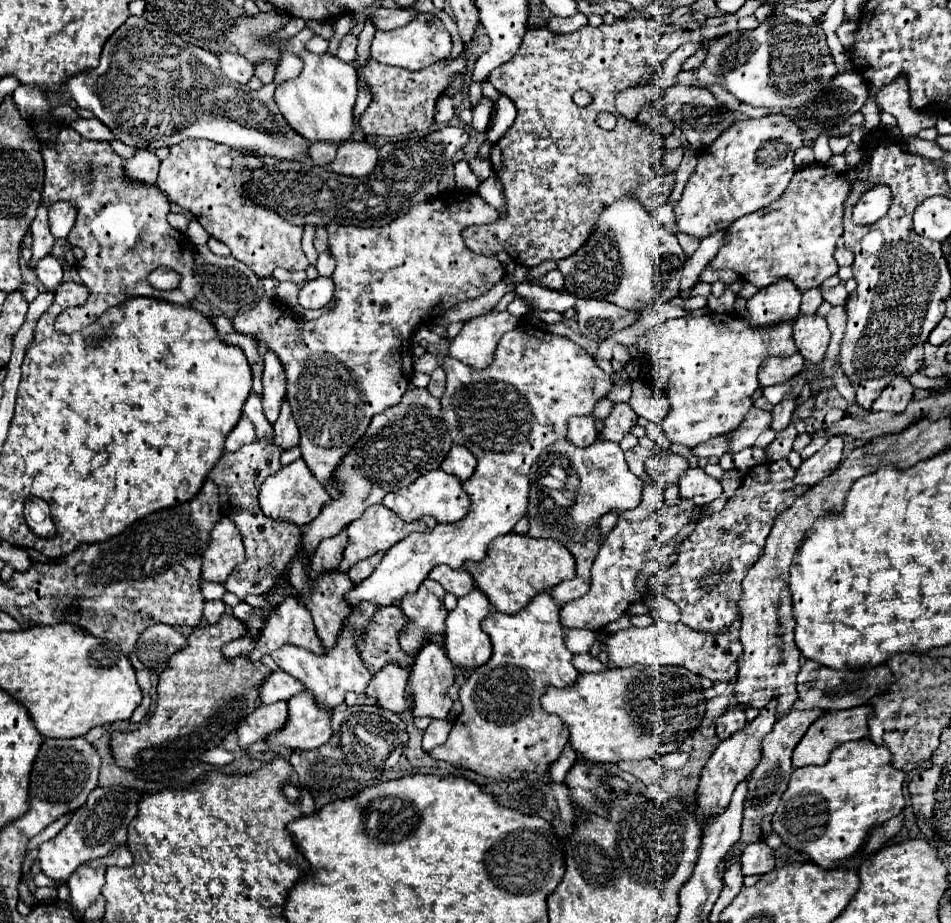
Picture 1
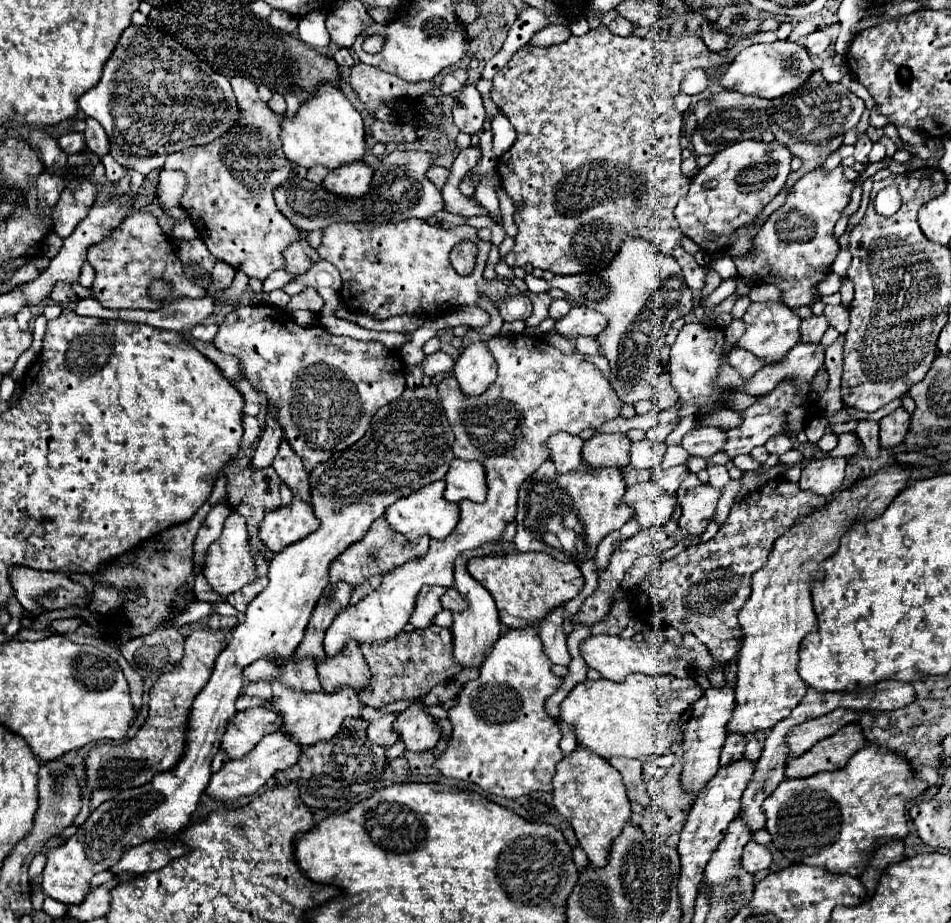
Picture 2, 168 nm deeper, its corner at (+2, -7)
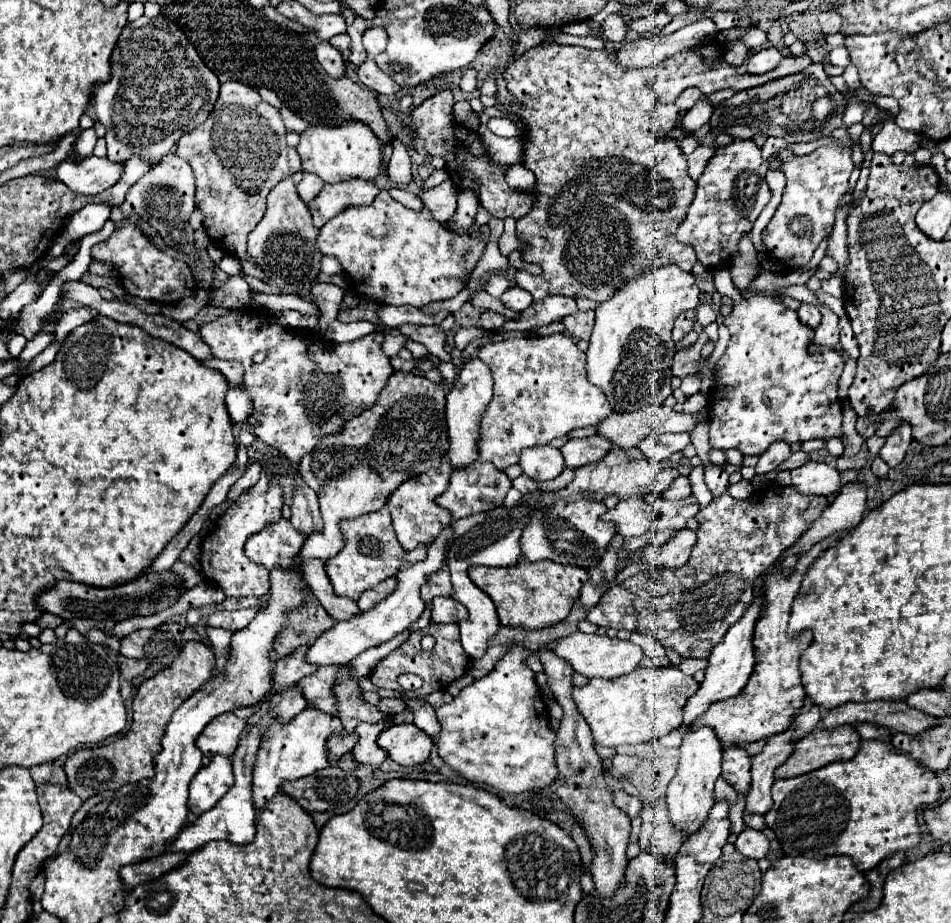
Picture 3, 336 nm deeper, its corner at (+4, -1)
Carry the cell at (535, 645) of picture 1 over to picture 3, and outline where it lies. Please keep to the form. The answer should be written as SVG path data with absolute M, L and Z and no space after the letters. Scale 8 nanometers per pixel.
M511 643L509 649L507 649L507 653L495 663L495 669L493 669L493 671L489 671L485 677L473 681L471 685L463 687L461 693L459 693L451 703L447 703L447 705L443 705L443 707L437 709L437 719L441 721L441 727L443 727L441 735L437 737L439 757L441 757L453 771L457 771L461 777L465 777L467 781L485 783L485 785L501 791L501 793L511 793L511 795L513 795L513 793L523 793L523 791L529 791L529 789L537 789L537 787L547 787L547 785L551 785L551 781L557 777L557 767L555 767L555 737L557 737L557 735L555 735L555 731L549 727L547 705L545 705L545 701L543 701L543 697L541 697L541 693L539 693L539 687L537 687L537 683L535 683L535 673L533 673L533 671L529 669L529 665L527 665L527 655L529 655L529 651L523 647L523 643Z

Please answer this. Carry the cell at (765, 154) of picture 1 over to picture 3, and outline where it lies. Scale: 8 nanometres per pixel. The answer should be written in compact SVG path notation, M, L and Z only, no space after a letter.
M753 139L733 141L719 147L709 159L703 175L697 181L697 193L687 209L685 221L677 229L677 241L693 245L697 259L707 269L723 267L737 251L737 241L745 231L751 231L755 219L771 199L771 189L765 181L769 161L761 157L761 149Z

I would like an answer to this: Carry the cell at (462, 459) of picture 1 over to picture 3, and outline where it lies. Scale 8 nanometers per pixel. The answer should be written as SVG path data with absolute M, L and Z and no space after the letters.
M475 461L467 467L453 469L451 483L449 483L447 491L441 497L437 497L437 503L441 507L449 509L453 513L453 519L461 519L461 517L467 517L467 515L473 515L479 511L487 511L495 505L501 505L509 489L511 489L511 479L507 479L507 475L503 471L495 469L489 463Z

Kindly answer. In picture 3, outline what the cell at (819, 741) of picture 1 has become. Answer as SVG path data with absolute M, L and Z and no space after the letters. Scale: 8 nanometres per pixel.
M841 725L831 731L815 729L801 741L789 759L775 769L775 777L797 777L835 761L849 761L859 749L861 737L853 725Z

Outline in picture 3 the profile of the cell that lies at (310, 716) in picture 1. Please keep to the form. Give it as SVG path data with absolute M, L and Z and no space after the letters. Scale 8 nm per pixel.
M215 755L189 785L189 811L201 815L211 809L233 787L233 781L231 759Z

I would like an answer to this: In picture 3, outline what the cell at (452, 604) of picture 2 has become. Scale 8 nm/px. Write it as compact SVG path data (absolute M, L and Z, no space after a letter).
M435 597L431 605L433 605L431 613L433 623L457 623L463 621L463 617L467 615L467 609L453 597Z

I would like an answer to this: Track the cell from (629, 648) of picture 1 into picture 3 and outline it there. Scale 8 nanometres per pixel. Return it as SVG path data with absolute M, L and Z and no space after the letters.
M573 631L567 637L563 637L559 641L559 645L555 647L555 653L563 659L567 659L573 669L577 673L583 673L585 677L601 677L601 679L615 679L621 675L631 673L633 669L637 669L645 657L643 649L633 645L631 641L621 641L617 637L609 637L609 635L599 635L599 633L581 633L581 631Z

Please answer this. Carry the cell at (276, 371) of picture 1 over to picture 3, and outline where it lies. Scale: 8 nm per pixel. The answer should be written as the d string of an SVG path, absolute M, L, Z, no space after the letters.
M261 459L253 461L253 463L245 469L245 473L239 477L239 481L231 487L231 491L229 491L227 499L229 499L231 503L235 503L235 501L237 501L237 497L239 497L247 487L253 487L253 485L259 481L261 471L263 471L263 463L261 463Z

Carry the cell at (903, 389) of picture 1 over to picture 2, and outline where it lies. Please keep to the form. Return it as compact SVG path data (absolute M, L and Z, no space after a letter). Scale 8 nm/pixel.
M899 407L891 415L883 417L879 421L879 427L881 427L881 447L885 451L891 451L903 443L909 431L909 413L903 407Z

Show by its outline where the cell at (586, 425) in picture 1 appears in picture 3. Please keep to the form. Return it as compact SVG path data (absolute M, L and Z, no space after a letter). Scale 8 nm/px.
M535 445L523 449L519 465L533 481L549 481L563 471L565 461L561 457L561 449L551 445Z

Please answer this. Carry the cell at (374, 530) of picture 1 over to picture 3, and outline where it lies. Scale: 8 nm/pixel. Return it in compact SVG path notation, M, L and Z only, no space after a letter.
M383 507L375 513L357 517L357 519L343 521L341 531L343 531L347 543L331 561L327 561L325 571L331 579L335 593L349 597L353 601L357 601L363 591L375 587L379 581L393 577L399 571L401 561L423 561L427 557L425 545L417 545L413 551L403 551L403 547L397 543L387 507Z

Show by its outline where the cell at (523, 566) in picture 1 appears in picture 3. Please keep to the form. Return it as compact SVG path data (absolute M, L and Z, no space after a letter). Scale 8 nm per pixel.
M525 561L511 567L469 567L471 581L483 589L495 603L501 625L543 629L559 623L567 617L569 609L579 597L583 583L589 581L589 573L577 565L561 565L555 561Z

